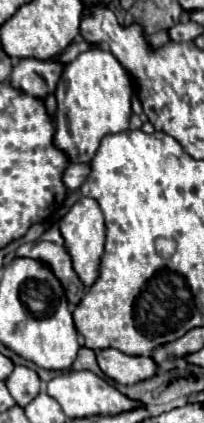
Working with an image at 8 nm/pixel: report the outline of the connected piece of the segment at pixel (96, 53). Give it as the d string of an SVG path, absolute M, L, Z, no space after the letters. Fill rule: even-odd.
M90 49L78 55L78 59L70 61L64 67L64 73L60 77L60 83L56 87L56 147L64 149L68 157L72 157L72 163L90 163L100 147L100 139L108 133L120 133L126 131L130 125L132 115L132 81L128 71L120 65L120 61L106 49Z

